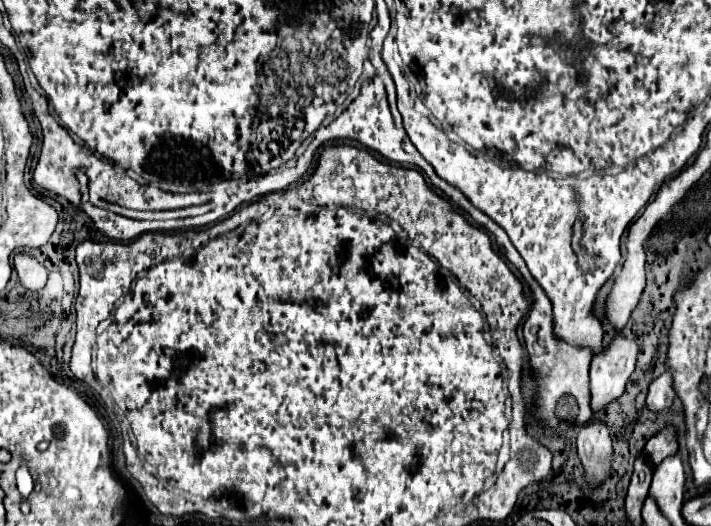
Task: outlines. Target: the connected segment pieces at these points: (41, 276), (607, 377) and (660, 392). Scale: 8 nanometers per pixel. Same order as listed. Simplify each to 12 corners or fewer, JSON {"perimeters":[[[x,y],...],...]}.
{"perimeters":[[[27,252],[15,254],[15,270],[27,290],[47,282],[47,268]],[[615,334],[591,362],[591,408],[617,400],[639,344]],[[665,372],[651,382],[647,408],[669,408],[675,398],[673,378]]]}

